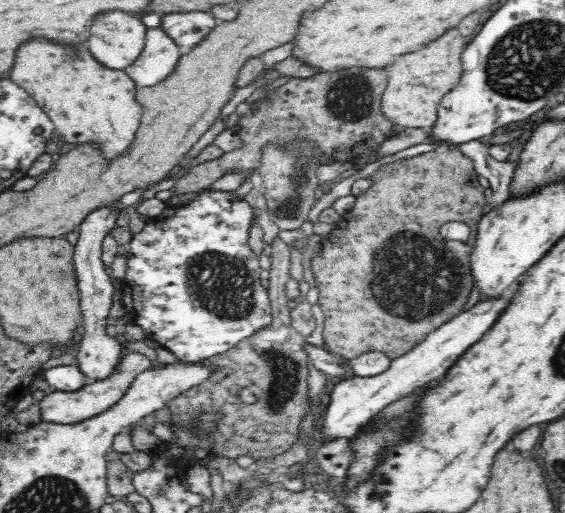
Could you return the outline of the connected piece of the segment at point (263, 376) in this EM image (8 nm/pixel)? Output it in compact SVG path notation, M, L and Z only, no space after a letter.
M279 237L273 239L272 263L269 274L268 294L272 307L272 320L267 327L259 330L250 338L244 339L237 347L232 347L225 353L215 358L199 361L205 364L217 364L219 371L205 379L201 385L191 387L189 391L182 393L180 397L173 399L167 407L171 410L173 420L179 424L185 424L192 416L200 411L213 410L223 414L222 425L214 434L217 457L237 458L239 455L248 455L255 459L274 458L290 449L299 439L299 425L305 413L311 411L309 406L309 389L307 386L308 369L310 363L306 351L305 336L295 328L292 323L289 310L289 297L285 293L286 283L289 277L289 265L291 265L290 245Z

